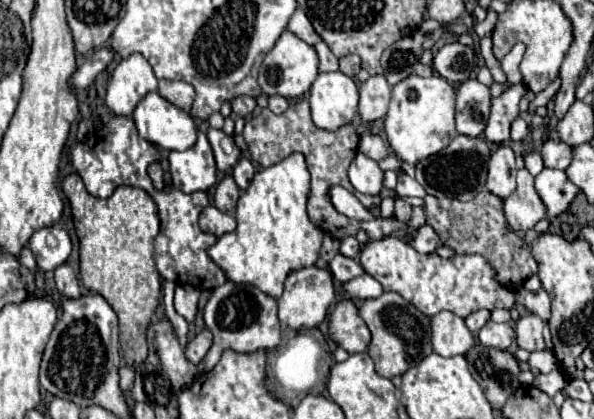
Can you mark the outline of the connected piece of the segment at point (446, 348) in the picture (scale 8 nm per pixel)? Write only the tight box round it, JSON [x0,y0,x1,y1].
[432,311,474,355]

